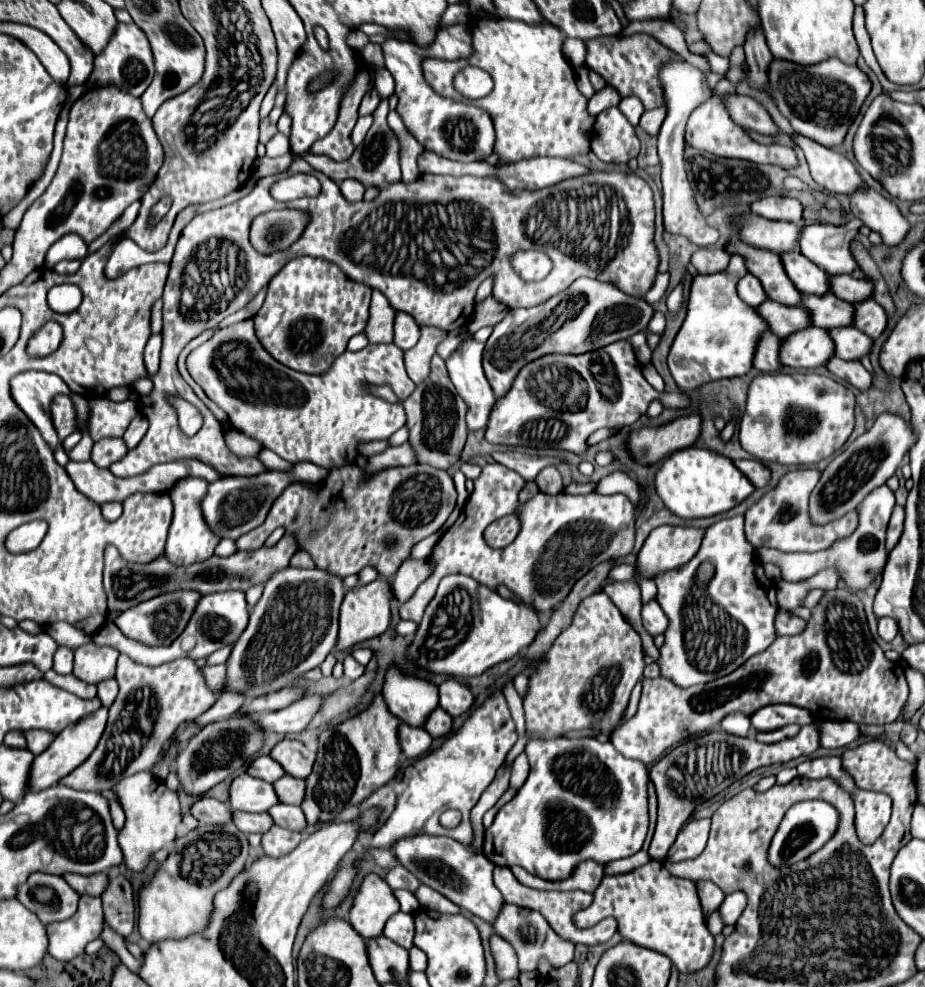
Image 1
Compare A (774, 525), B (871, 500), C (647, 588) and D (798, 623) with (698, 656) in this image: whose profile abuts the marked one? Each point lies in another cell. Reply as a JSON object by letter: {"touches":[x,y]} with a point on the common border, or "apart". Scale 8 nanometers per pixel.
{"A":{"touches":[745,535]},"B":{"touches":[758,557]},"C":{"touches":[657,588]},"D":{"touches":[774,623]}}

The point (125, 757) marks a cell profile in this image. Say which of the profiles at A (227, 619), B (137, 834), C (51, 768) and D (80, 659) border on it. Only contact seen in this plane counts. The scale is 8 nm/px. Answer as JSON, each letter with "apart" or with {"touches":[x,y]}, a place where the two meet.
{"A":{"touches":[154,665]},"B":{"touches":[129,776]},"C":{"touches":[91,752]},"D":{"touches":[116,665]}}

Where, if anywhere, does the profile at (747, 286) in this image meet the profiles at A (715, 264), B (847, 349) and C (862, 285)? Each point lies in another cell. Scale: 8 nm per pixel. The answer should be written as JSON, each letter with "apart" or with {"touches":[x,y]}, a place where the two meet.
{"A":"apart","B":"apart","C":"apart"}

